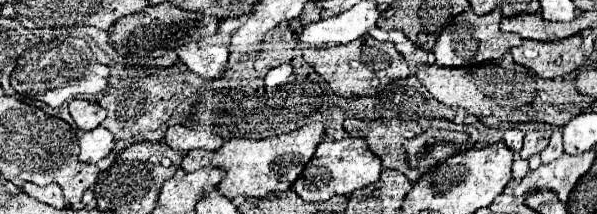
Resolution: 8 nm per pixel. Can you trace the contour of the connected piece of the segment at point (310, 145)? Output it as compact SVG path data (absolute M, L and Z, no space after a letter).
M307 124L301 130L289 132L289 136L283 138L265 138L265 140L247 140L247 138L231 138L211 154L209 166L225 170L225 178L219 182L217 192L221 192L227 198L235 196L253 196L253 198L265 198L269 192L283 192L289 190L291 184L299 178L305 164L311 160L317 144L323 138L323 124Z

